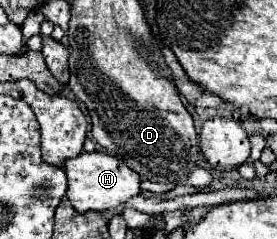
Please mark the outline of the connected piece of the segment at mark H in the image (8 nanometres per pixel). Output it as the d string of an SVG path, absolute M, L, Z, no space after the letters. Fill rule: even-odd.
M83 151L81 155L65 161L65 173L69 179L67 197L77 211L115 209L141 191L139 175L133 169L129 169L125 163L121 163L117 157L101 151L93 151L93 153Z

